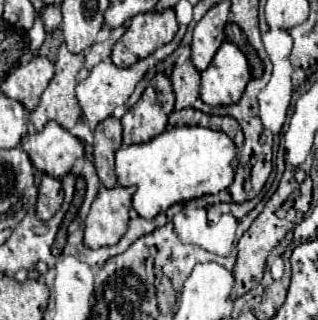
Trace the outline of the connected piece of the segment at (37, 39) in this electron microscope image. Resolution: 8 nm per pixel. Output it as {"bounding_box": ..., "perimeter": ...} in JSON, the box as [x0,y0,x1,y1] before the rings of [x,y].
{"bounding_box":[28,17,46,53],"perimeter":[[[36,17],[36,23],[34,23],[34,27],[28,31],[28,35],[30,35],[30,51],[34,53],[34,51],[40,49],[40,45],[42,45],[44,39],[46,39],[46,31],[44,31],[44,25],[42,25],[40,17]]]}

